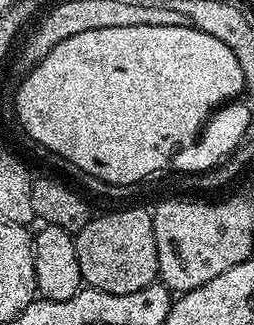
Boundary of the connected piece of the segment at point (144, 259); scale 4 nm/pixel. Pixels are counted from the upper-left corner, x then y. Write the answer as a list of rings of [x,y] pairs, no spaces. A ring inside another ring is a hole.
[[[126,207],[123,211],[110,211],[107,215],[95,214],[84,229],[76,232],[74,244],[85,286],[95,287],[104,293],[136,293],[136,289],[144,289],[159,278],[154,216],[142,207]]]

